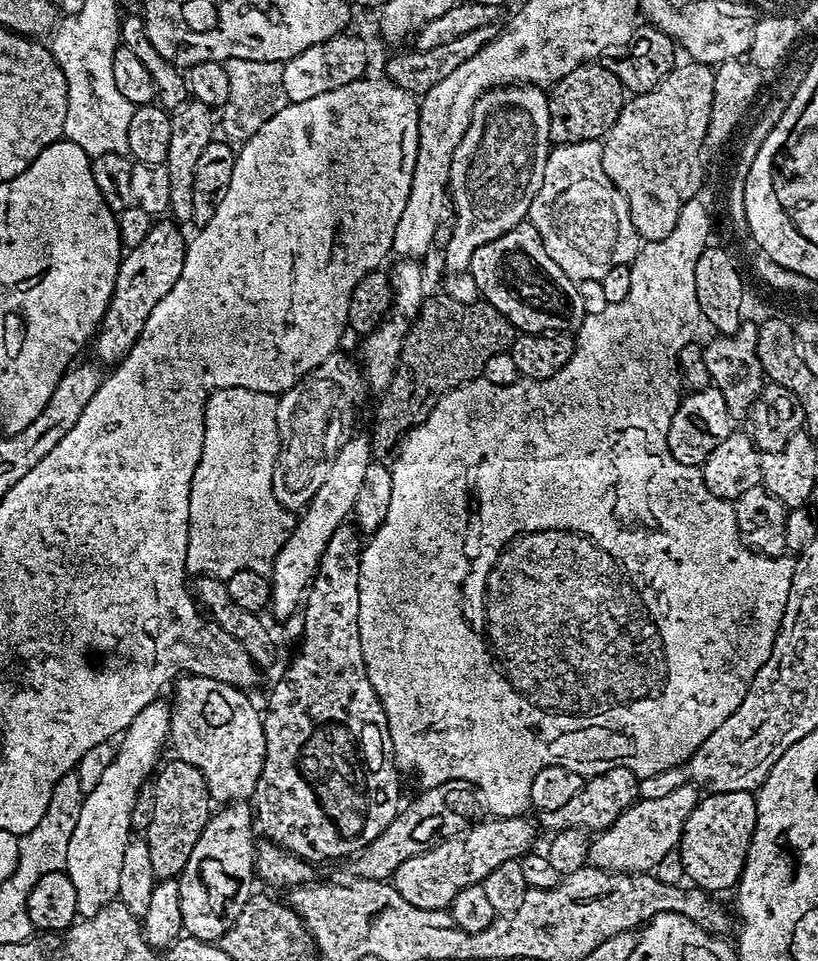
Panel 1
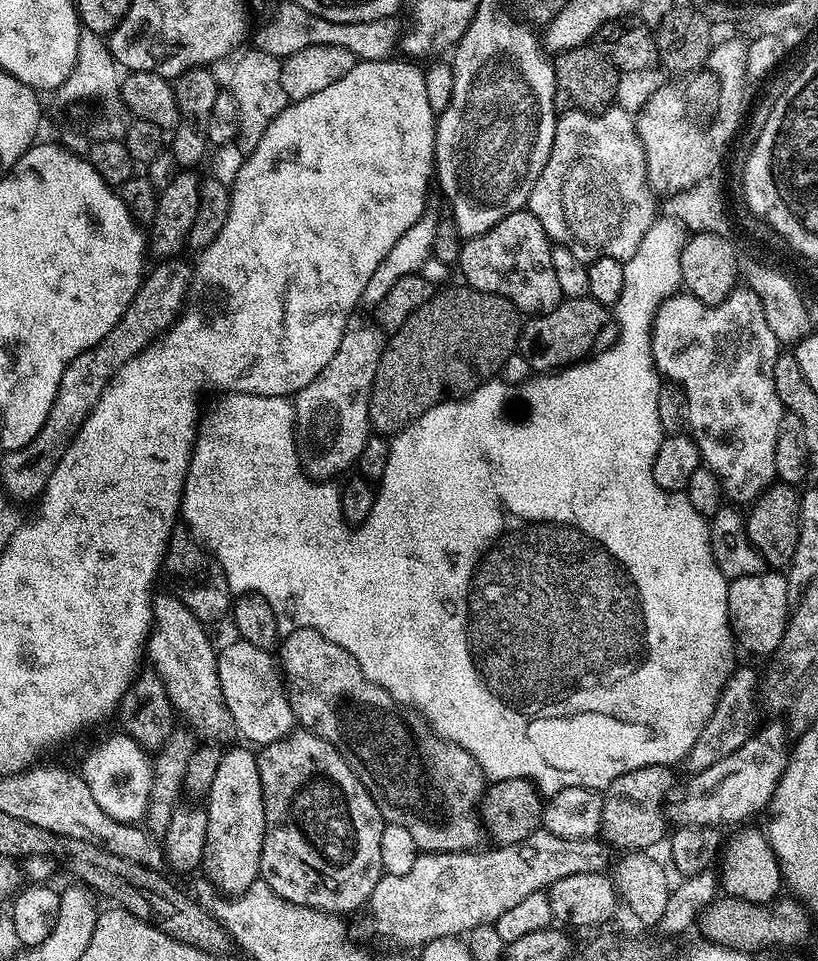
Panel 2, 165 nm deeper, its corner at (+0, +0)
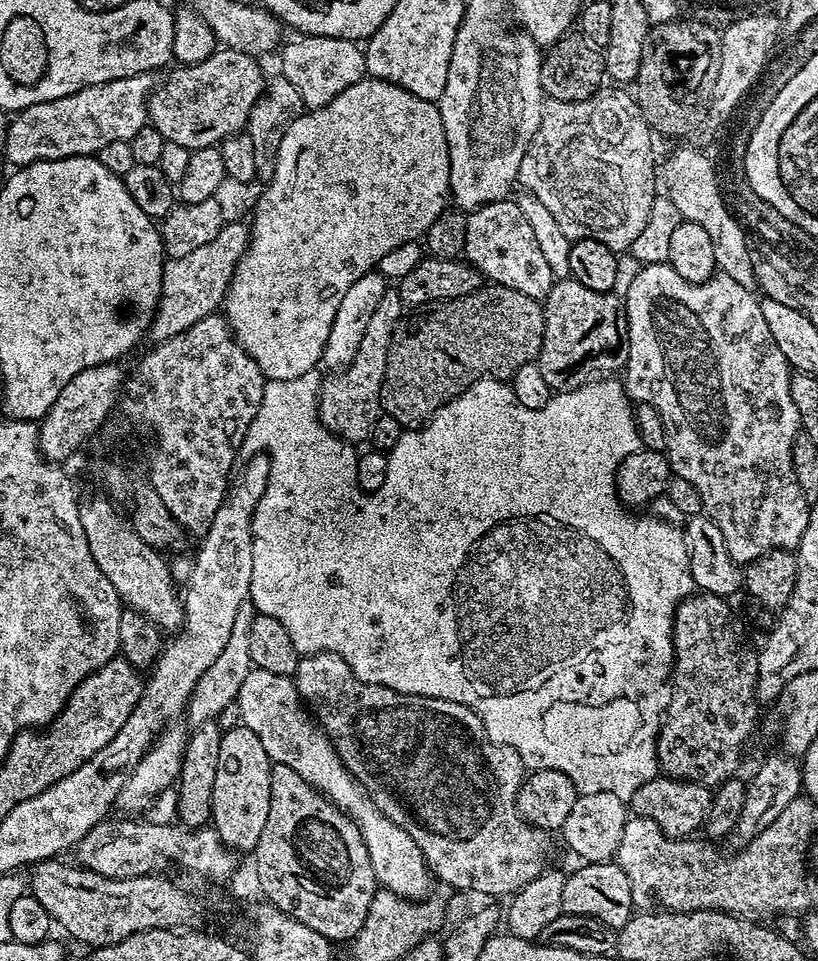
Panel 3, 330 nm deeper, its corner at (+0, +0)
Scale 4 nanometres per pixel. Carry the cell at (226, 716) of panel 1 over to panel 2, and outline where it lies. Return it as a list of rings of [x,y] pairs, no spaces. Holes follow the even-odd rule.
[[[178,598],[159,601],[158,619],[154,624],[154,631],[150,636],[150,660],[156,663],[158,676],[164,681],[164,688],[175,711],[185,716],[202,735],[208,738],[211,732],[220,732],[224,724],[231,725],[232,715],[228,712],[228,703],[224,701],[222,686],[220,685],[220,672],[216,668],[217,649],[212,649],[208,636],[204,633],[205,625],[200,621],[186,605]]]

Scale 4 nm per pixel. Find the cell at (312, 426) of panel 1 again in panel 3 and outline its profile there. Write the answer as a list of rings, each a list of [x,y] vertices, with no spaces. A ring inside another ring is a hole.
[[[385,291],[382,302],[378,302],[378,310],[374,310],[370,322],[366,322],[366,334],[362,334],[362,342],[358,342],[354,358],[321,383],[316,410],[320,413],[321,423],[341,440],[357,442],[371,437],[374,422],[382,414],[380,383],[386,374],[386,354],[390,350],[394,330],[405,312],[406,306],[400,300],[399,291]]]

